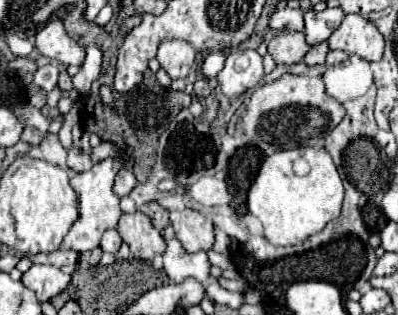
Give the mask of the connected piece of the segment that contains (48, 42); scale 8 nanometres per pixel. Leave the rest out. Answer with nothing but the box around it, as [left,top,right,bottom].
[35,18,85,66]

